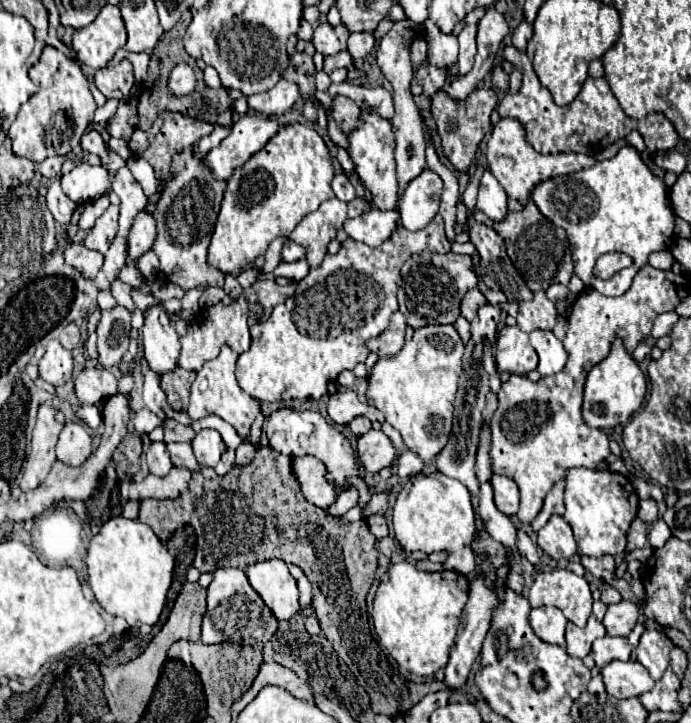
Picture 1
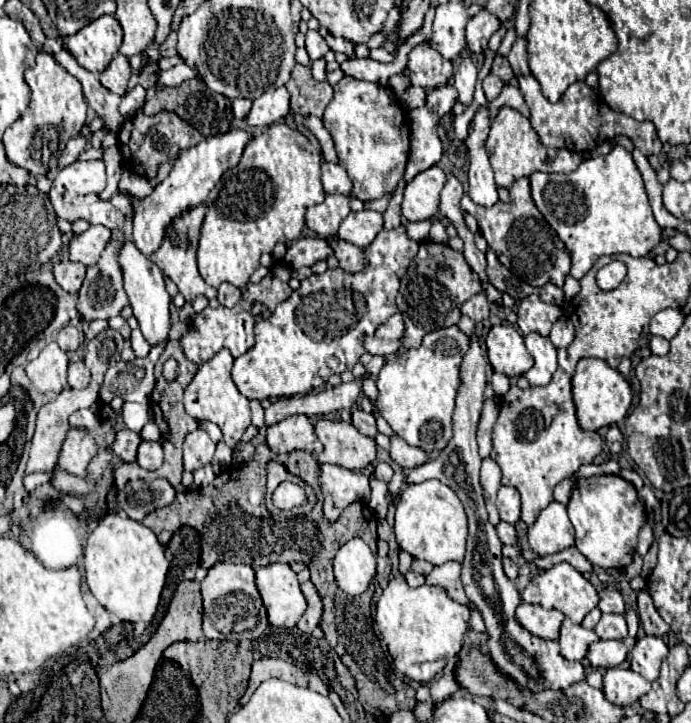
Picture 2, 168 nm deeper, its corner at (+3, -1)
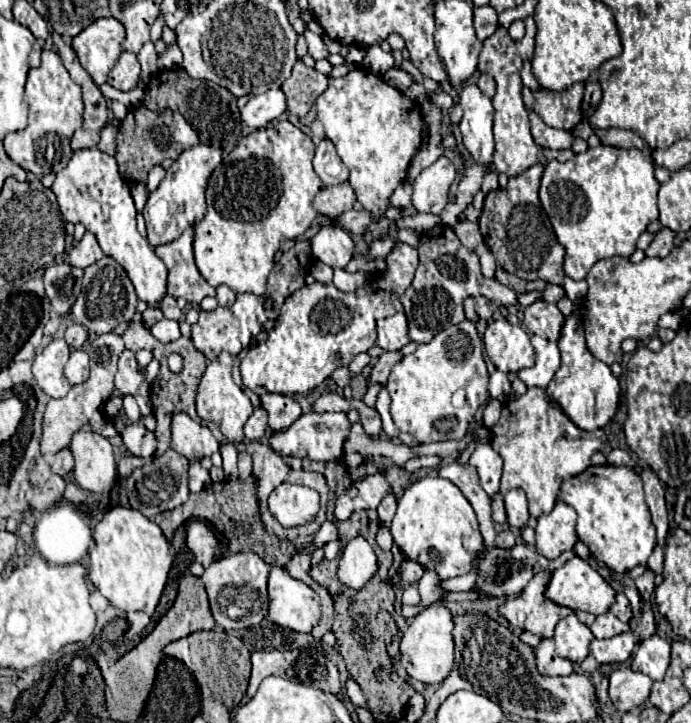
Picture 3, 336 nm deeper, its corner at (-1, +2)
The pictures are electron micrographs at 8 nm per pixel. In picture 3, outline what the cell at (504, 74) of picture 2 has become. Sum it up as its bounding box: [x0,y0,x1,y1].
[478,16,574,176]

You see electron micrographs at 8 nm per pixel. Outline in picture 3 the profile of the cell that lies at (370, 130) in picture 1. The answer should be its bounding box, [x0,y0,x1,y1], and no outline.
[316,68,424,218]

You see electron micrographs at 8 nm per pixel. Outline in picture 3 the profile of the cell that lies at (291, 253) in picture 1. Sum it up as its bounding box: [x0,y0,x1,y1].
[310,224,354,268]

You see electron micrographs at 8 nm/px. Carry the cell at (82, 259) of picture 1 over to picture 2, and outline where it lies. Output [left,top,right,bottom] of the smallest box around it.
[54,259,86,293]

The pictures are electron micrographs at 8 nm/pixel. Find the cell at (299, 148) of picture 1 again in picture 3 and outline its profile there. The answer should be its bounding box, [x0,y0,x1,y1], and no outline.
[194,120,324,294]

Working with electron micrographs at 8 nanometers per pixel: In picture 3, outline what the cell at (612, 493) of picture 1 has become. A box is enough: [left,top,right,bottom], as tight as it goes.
[558,466,656,572]

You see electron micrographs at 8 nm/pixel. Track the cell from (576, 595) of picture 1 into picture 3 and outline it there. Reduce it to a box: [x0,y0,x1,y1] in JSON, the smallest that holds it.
[546,556,616,616]

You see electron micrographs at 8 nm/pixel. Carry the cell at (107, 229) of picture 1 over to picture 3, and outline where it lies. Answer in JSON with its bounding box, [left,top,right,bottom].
[68,232,104,268]

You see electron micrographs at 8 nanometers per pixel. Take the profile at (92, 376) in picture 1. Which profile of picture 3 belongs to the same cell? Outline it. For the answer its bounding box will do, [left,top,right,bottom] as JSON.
[64,350,88,384]

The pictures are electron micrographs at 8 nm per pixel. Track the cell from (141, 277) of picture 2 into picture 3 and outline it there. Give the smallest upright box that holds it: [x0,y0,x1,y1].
[52,148,168,308]

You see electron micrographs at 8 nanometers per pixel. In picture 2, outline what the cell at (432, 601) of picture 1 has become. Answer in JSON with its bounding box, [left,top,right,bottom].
[376,575,470,683]

